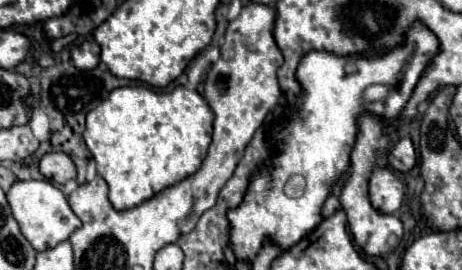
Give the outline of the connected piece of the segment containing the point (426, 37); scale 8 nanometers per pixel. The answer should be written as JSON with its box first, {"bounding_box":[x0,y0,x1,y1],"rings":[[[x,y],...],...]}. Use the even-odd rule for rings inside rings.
{"bounding_box":[384,24,438,120],"rings":[[[414,24],[408,32],[408,38],[404,42],[402,48],[396,48],[396,50],[390,50],[384,58],[410,58],[406,62],[406,66],[402,68],[402,76],[398,78],[398,84],[396,84],[396,90],[386,98],[384,102],[384,118],[386,120],[394,120],[402,106],[408,102],[422,70],[426,68],[428,60],[438,52],[438,40],[436,36],[422,24]]]}

